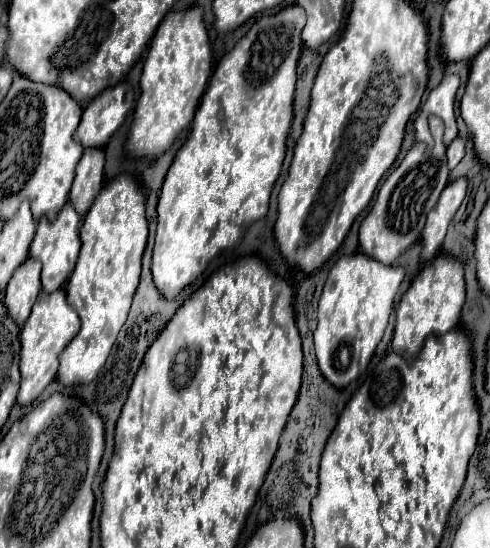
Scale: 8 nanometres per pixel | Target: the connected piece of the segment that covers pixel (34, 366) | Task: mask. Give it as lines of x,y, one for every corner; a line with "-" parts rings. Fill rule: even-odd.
65,287
53,293
41,293
31,309
31,315
21,331
21,389
17,395
19,405
35,401
43,389
55,379
59,369
59,355
77,335
79,317
65,297

